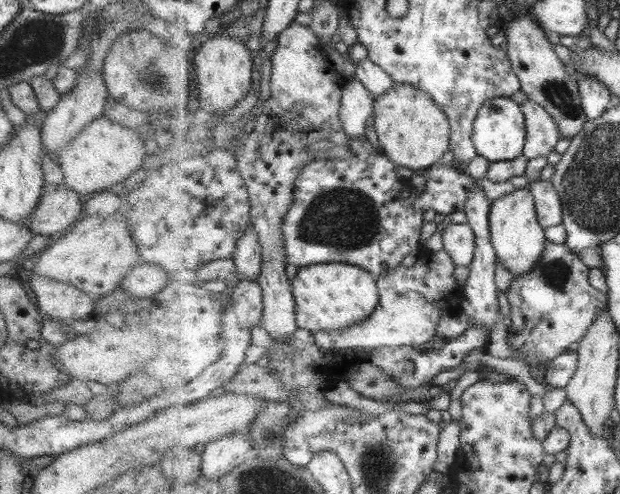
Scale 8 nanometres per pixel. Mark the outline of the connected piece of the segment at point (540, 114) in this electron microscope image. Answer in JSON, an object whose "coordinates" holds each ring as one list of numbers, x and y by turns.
{"coordinates":[[529,97,521,104,527,121,527,143,523,155,529,159,547,157,556,151,563,134,551,113]]}

